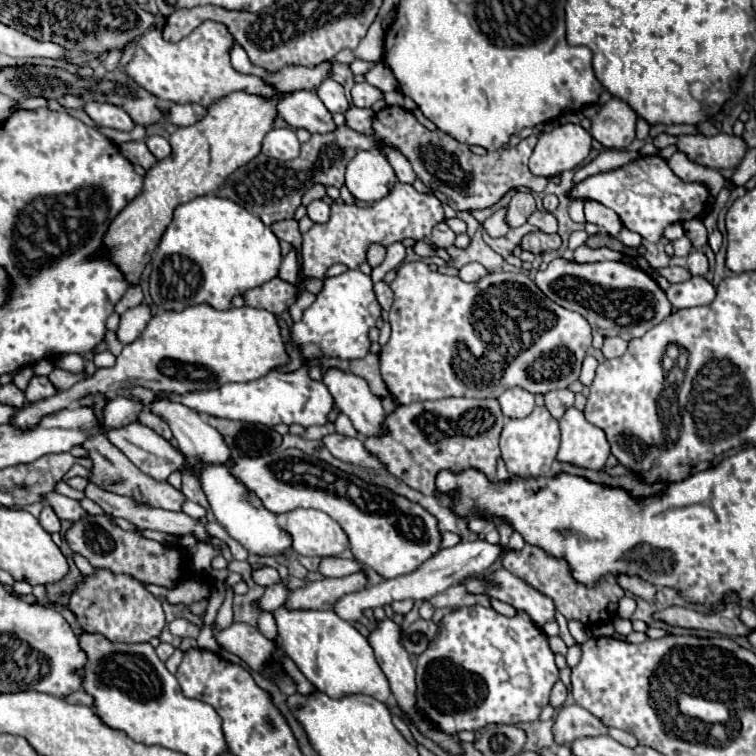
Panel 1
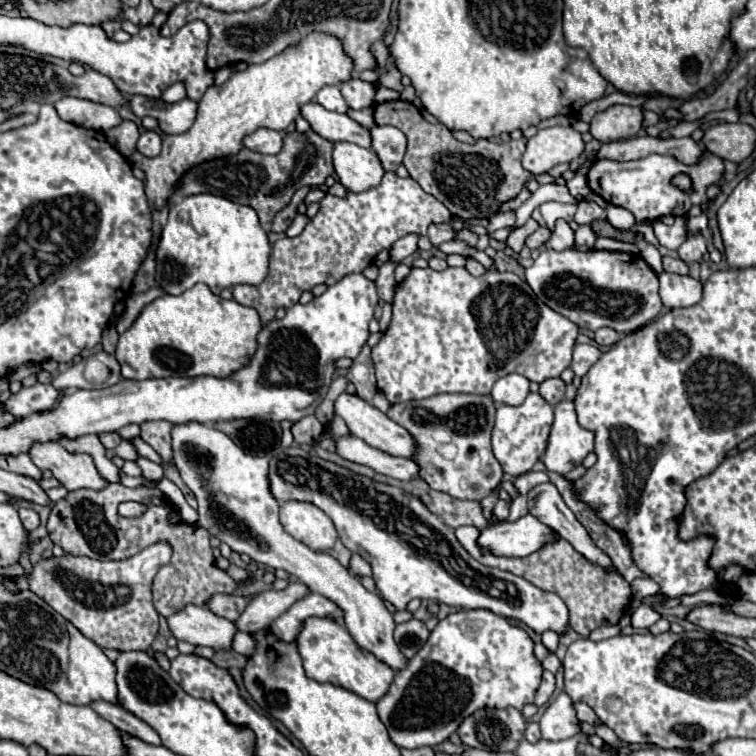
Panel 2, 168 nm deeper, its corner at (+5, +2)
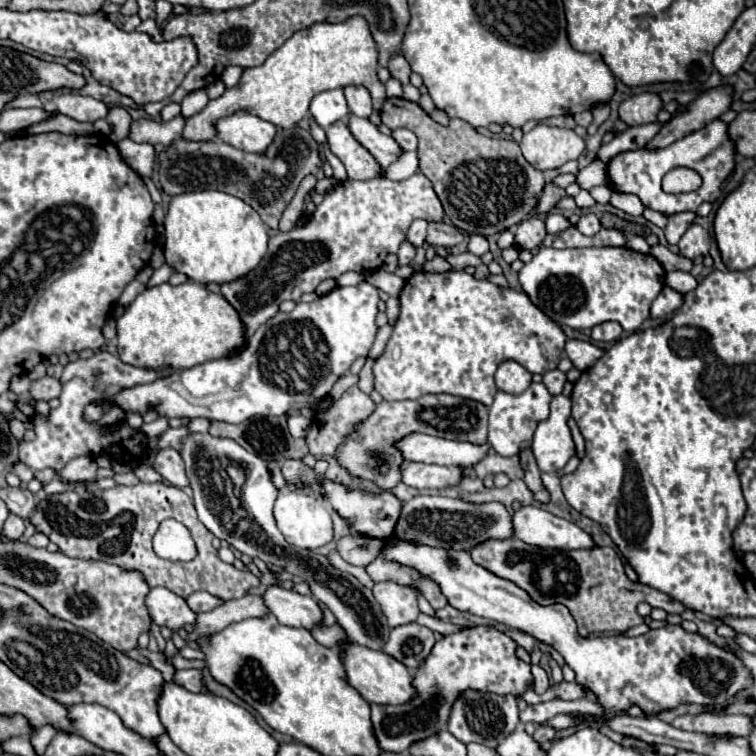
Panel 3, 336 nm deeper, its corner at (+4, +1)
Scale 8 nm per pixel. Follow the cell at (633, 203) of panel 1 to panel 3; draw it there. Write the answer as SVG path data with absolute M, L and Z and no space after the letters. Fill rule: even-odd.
M713 120L709 122L705 128L673 142L671 146L663 148L663 150L655 150L649 152L645 148L639 150L631 150L631 152L621 152L615 158L609 160L607 164L607 174L609 174L609 182L607 186L613 192L623 192L623 194L635 194L641 198L641 202L651 208L651 210L659 210L665 216L671 214L679 214L679 212L697 212L697 208L703 202L715 202L721 196L721 184L723 180L731 174L731 170L735 168L735 150L733 150L733 142L727 138L727 124L723 124L721 120ZM677 166L687 166L695 172L701 174L703 178L703 186L691 194L667 194L661 190L661 180L663 176L677 168Z

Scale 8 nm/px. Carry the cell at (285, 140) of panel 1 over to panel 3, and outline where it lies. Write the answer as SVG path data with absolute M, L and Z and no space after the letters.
M237 112L233 116L221 118L217 122L219 140L243 150L243 152L263 152L271 146L277 130L271 122L265 122L249 112Z

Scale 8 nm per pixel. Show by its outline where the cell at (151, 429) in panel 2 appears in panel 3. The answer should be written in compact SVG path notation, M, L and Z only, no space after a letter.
M171 448L159 450L157 458L153 462L153 468L163 476L163 480L167 480L173 486L177 486L177 488L189 486L189 480L185 476L185 468L183 468L183 460L177 450L171 450Z

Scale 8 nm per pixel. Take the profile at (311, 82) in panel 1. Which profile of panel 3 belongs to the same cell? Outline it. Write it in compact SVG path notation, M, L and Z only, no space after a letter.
M353 16L345 24L323 22L295 32L279 50L275 50L275 54L271 54L271 58L267 58L267 62L251 70L243 70L237 86L227 88L219 98L209 100L197 116L187 118L181 136L191 142L215 140L215 122L239 110L255 114L277 128L291 128L307 116L313 96L329 88L345 88L351 84L369 88L373 94L373 108L381 110L385 86L377 80L377 48L369 34L367 22L361 16Z

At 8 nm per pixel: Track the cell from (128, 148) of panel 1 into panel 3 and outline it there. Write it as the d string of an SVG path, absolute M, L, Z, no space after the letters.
M113 106L113 108L109 110L107 122L109 122L109 126L111 126L111 134L109 134L109 140L111 140L111 142L117 144L117 142L121 142L123 138L129 138L133 118L129 116L129 112L127 112L123 106Z

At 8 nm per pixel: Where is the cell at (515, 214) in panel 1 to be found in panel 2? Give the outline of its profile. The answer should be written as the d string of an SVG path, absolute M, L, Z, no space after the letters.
M498 213L488 221L488 231L496 231L502 227L510 227L514 223L514 213Z

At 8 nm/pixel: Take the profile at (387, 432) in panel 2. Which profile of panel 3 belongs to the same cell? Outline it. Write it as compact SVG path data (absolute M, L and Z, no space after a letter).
M407 434L393 444L405 460L439 464L439 466L469 466L483 460L489 452L489 444L473 446L469 442L455 442L427 434Z

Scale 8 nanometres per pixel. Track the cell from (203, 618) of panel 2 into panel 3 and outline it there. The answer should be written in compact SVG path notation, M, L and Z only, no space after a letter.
M151 588L145 604L153 622L159 626L167 626L173 632L181 630L185 624L195 624L195 612L187 606L185 598L173 594L167 588Z

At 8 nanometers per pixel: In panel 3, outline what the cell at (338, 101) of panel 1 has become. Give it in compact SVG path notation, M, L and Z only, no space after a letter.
M341 88L335 90L325 90L321 94L317 94L311 100L311 108L309 108L311 116L319 122L321 128L327 130L327 126L331 126L337 120L343 120L349 110L347 110L347 100Z

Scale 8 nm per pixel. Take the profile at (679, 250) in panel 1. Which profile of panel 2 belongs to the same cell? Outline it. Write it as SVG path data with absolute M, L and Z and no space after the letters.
M674 217L672 225L664 225L662 221L656 221L654 233L656 233L660 245L664 245L668 249L678 249L682 245L682 241L686 241L686 237L688 237L686 217Z

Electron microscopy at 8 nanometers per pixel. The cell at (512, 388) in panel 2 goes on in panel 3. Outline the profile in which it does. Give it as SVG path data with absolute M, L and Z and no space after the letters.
M503 362L495 372L495 384L507 394L523 394L531 384L531 374L517 362Z

